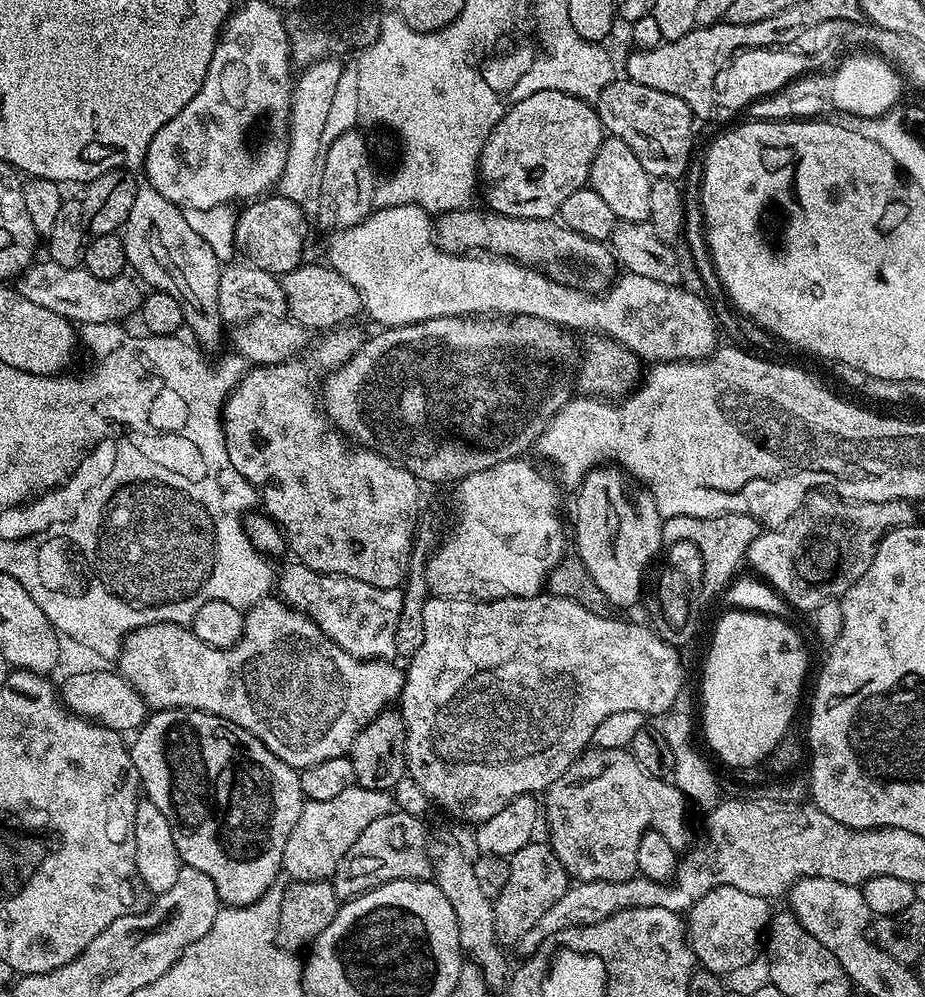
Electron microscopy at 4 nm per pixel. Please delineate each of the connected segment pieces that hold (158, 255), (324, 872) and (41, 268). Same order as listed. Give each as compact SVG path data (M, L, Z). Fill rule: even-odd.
M150 186L137 187L134 194L134 207L131 208L130 218L126 218L122 229L122 239L131 271L145 285L148 283L149 289L168 292L174 298L178 298L187 331L190 330L196 335L195 343L204 350L218 347L223 340L225 343L226 325L218 310L218 282L222 261L214 254L214 250L210 250L210 246L206 246L206 242L202 242L199 234L194 234L194 229L190 226L187 215L180 205L162 198L162 194L158 194L158 190Z
M353 786L342 790L327 802L305 800L302 814L298 814L298 822L294 822L294 830L290 830L290 838L286 838L286 850L282 854L282 869L285 877L298 880L331 881L334 870L338 870L338 862L342 862L346 850L358 842L358 834L370 826L387 812L393 811L393 793L382 790L366 790Z
M49 258L34 262L25 272L20 273L14 287L24 298L30 298L30 302L35 302L46 310L54 310L54 314L62 314L80 326L127 321L127 316L135 317L139 313L142 299L141 285L131 275L94 278L94 274L87 272L83 266L67 268Z

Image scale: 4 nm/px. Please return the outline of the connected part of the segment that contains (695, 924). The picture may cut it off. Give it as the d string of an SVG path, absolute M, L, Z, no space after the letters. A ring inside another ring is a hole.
M720 884L708 891L699 902L692 905L686 913L686 935L692 946L692 952L696 955L699 967L706 972L725 974L724 972L736 972L744 968L756 956L756 951L761 951L762 937L765 935L770 911L769 901L762 896L746 894L746 890L732 888L729 884Z

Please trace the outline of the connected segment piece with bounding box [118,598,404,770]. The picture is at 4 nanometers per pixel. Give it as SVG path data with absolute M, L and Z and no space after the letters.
M279 598L259 600L258 603L247 609L244 618L244 633L241 634L238 643L229 648L206 646L206 642L202 642L202 638L198 638L193 634L191 627L182 624L171 624L170 622L143 624L141 623L133 628L131 632L123 637L118 648L118 661L120 660L118 671L120 675L125 676L130 681L134 686L134 690L138 690L138 694L142 694L142 698L148 703L149 709L193 708L199 712L209 712L218 718L226 718L230 722L234 722L234 726L242 726L242 730L254 734L254 738L258 738L272 753L278 758L282 758L282 762L286 762L291 768L297 770L309 768L318 762L326 762L326 758L338 758L339 756L348 755L356 735L378 713L385 711L389 706L395 705L400 699L400 691L404 689L404 672L401 669L396 669L392 662L388 660L361 660L360 657L350 654L324 634L310 617L296 611L291 604L286 604Z

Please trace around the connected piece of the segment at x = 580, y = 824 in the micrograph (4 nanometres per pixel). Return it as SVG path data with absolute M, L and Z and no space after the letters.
M635 755L628 760L618 760L606 774L603 795L613 796L620 804L607 802L603 807L595 804L576 808L576 814L570 816L570 828L560 826L556 828L558 832L546 832L547 843L573 881L622 882L637 875L638 842L642 842L642 836L648 831L663 834L666 842L678 852L691 845L689 801L675 783L666 780L644 770Z

